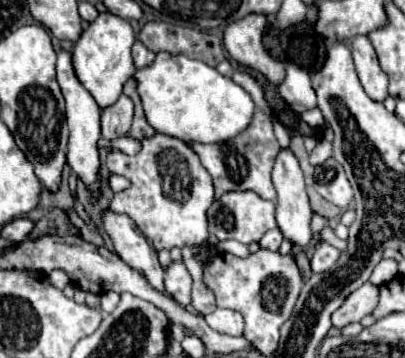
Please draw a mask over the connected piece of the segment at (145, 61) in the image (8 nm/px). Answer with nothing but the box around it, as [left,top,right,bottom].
[133,41,155,69]

